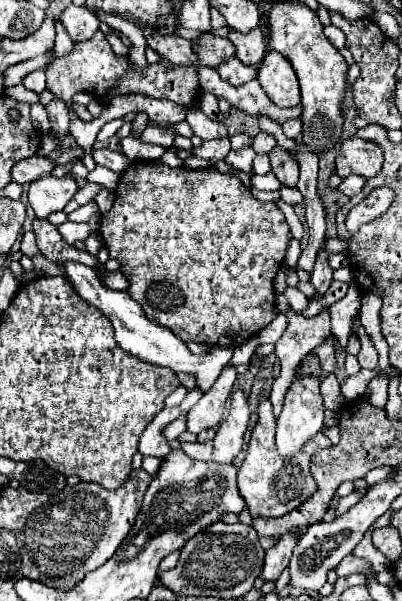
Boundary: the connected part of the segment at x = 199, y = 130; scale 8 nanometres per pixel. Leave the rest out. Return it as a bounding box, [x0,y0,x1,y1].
[187,111,229,141]

